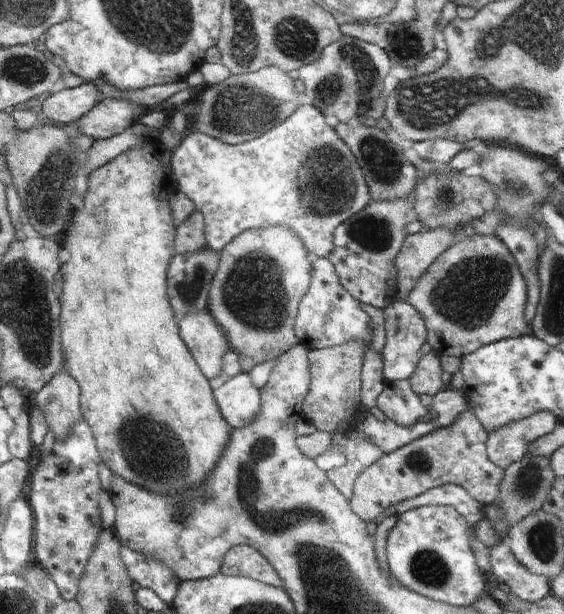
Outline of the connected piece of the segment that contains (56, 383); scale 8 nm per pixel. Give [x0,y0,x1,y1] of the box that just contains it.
[29,367,82,441]

